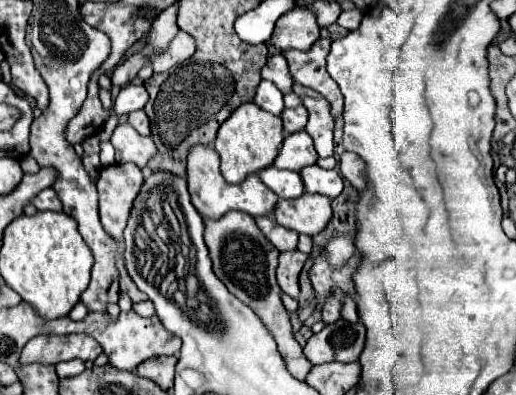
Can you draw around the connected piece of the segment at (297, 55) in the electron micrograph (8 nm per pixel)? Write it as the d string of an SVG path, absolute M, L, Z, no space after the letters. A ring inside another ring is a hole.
M319 39L311 49L307 51L287 49L283 51L283 57L287 59L289 71L297 83L321 93L329 101L331 115L337 121L343 117L343 95L325 69L325 57L329 53L329 47L331 47L329 39Z

